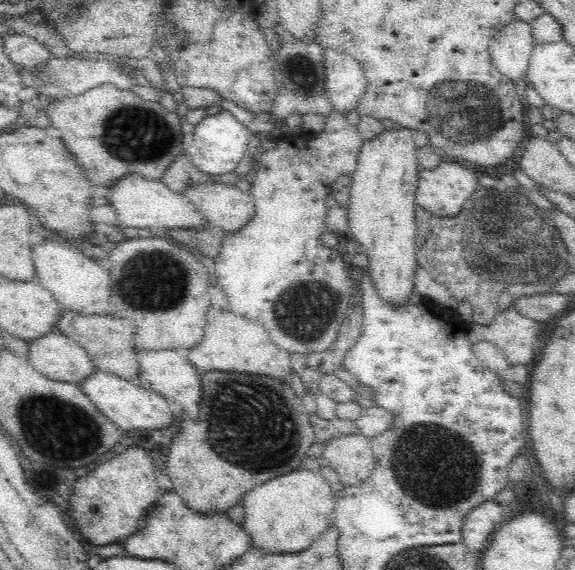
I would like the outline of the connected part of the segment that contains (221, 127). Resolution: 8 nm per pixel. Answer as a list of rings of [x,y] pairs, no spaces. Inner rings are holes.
[[[221,110],[216,115],[208,112],[199,123],[195,124],[194,138],[188,156],[199,171],[209,175],[221,175],[245,169],[244,164],[241,164],[241,158],[247,151],[251,135],[252,133],[231,112]]]

